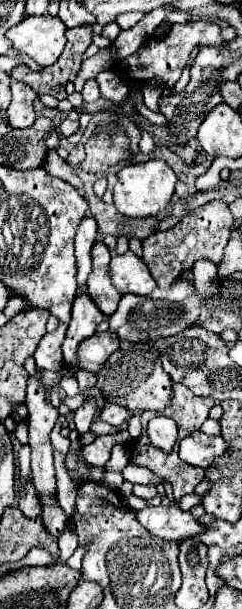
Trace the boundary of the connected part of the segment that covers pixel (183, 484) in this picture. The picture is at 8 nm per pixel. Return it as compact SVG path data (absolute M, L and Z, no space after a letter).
M143 430L143 436L135 442L133 454L131 454L131 462L139 464L139 466L147 466L151 472L163 476L165 482L171 482L173 492L179 494L179 498L191 494L195 490L195 486L203 480L205 470L197 468L197 466L189 466L185 464L179 454L177 448L171 450L171 454L155 448L149 444L147 440L147 432Z

